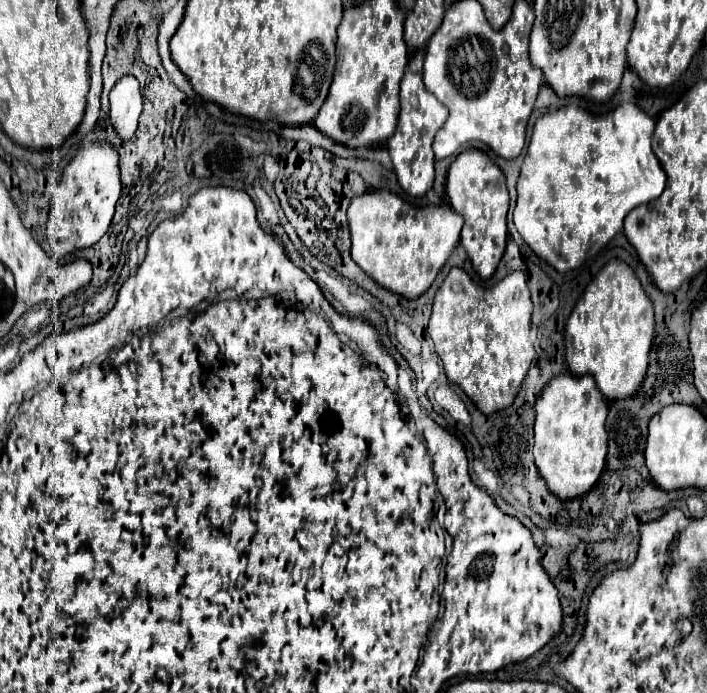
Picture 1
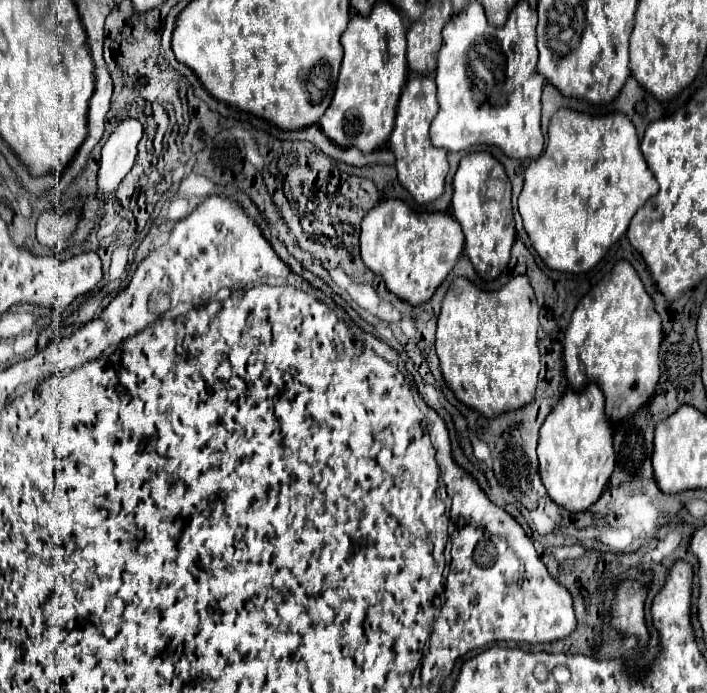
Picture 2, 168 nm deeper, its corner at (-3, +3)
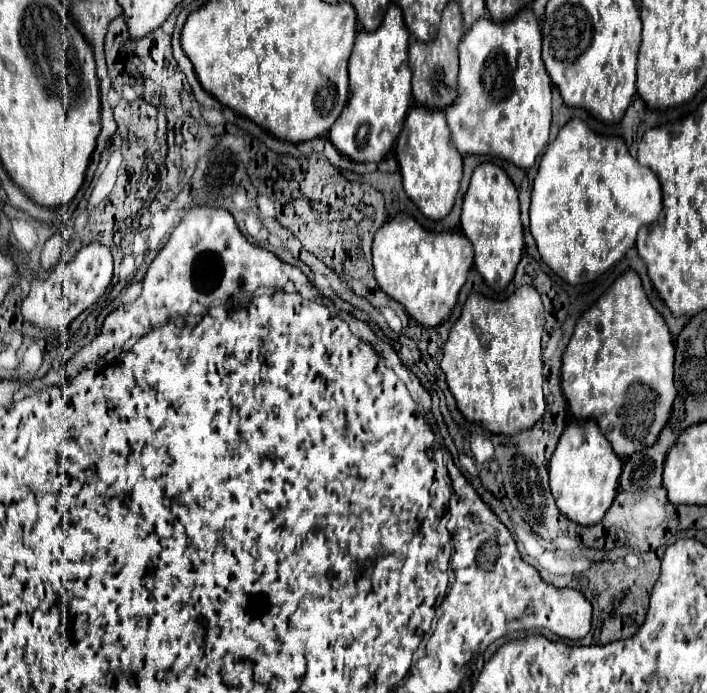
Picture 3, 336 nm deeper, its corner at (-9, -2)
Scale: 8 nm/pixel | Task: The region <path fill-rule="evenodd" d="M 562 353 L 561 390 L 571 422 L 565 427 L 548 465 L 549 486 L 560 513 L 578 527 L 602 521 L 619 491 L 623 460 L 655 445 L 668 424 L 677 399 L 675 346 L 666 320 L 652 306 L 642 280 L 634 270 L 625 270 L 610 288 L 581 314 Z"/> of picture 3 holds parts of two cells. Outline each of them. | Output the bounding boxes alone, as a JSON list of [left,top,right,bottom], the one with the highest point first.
[[559,270,677,460],[548,419,623,527]]

